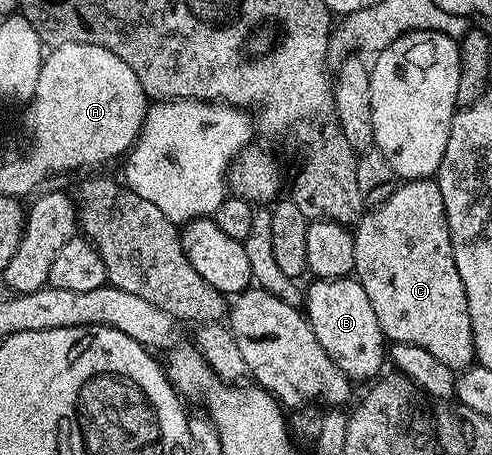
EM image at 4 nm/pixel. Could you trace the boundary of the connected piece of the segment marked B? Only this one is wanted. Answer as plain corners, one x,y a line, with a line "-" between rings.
354,276
328,281
315,279
310,283
312,285
305,289
305,316
311,322
313,335
317,335
317,343
325,347
325,355
329,355
352,382
370,382
378,378
383,361
385,365
385,338
377,323
373,303
369,303
369,295
365,295
365,287
361,287

